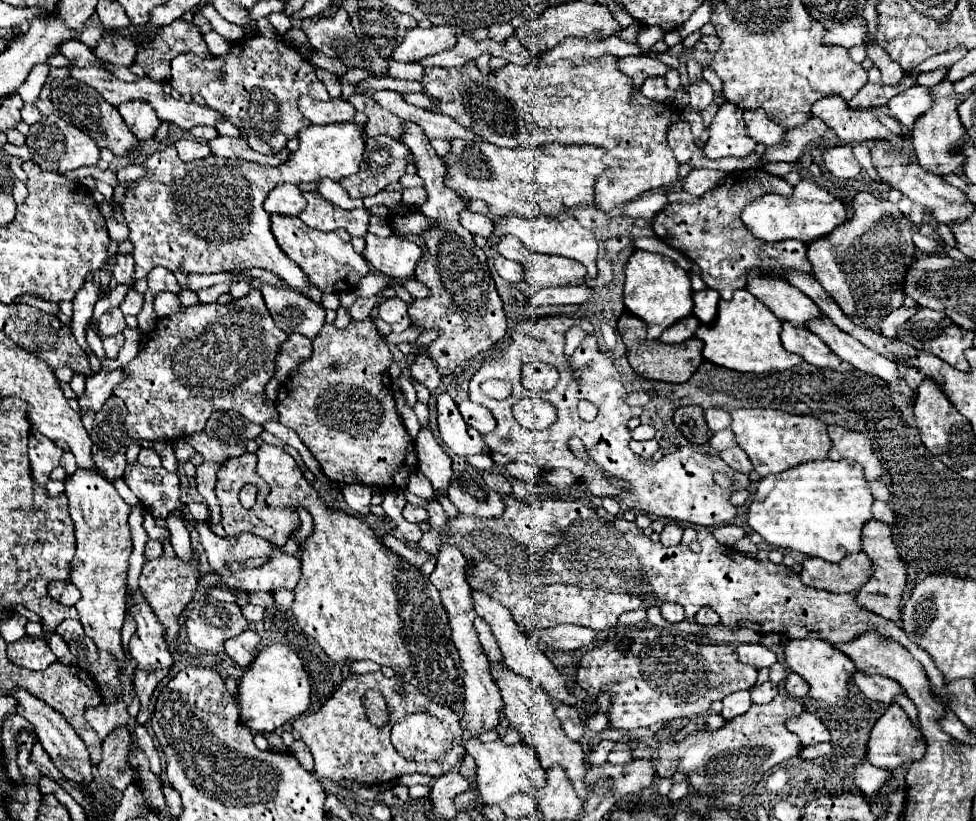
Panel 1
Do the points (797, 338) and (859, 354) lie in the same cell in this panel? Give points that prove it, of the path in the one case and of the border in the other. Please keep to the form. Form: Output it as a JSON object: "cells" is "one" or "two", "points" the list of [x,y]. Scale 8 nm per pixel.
{"cells":"two","points":[[809,327],[812,333],[818,335],[838,357],[854,366],[855,370]]}

